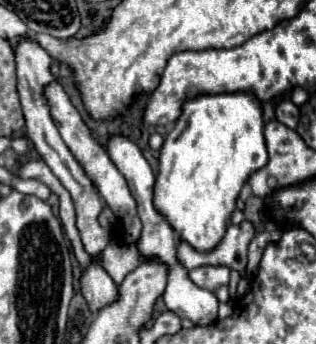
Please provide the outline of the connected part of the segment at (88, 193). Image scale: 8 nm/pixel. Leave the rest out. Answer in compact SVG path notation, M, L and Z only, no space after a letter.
M22 38L18 40L16 46L16 74L18 74L18 94L20 94L20 102L22 102L22 112L24 112L24 120L26 120L26 130L30 140L36 144L38 154L44 158L44 162L50 166L50 170L56 174L56 178L64 184L64 188L70 192L74 206L76 206L76 216L78 216L78 230L84 242L86 252L90 252L94 258L98 256L98 252L102 252L106 248L106 244L112 240L112 230L102 228L98 224L98 214L102 212L102 200L94 188L94 184L90 182L90 178L86 176L86 172L82 170L82 166L78 164L78 160L70 154L68 146L62 142L62 136L50 116L46 98L42 94L44 84L54 82L54 76L50 72L50 64L54 62L46 50L42 50L42 46L38 46L38 42L30 40L30 38Z

